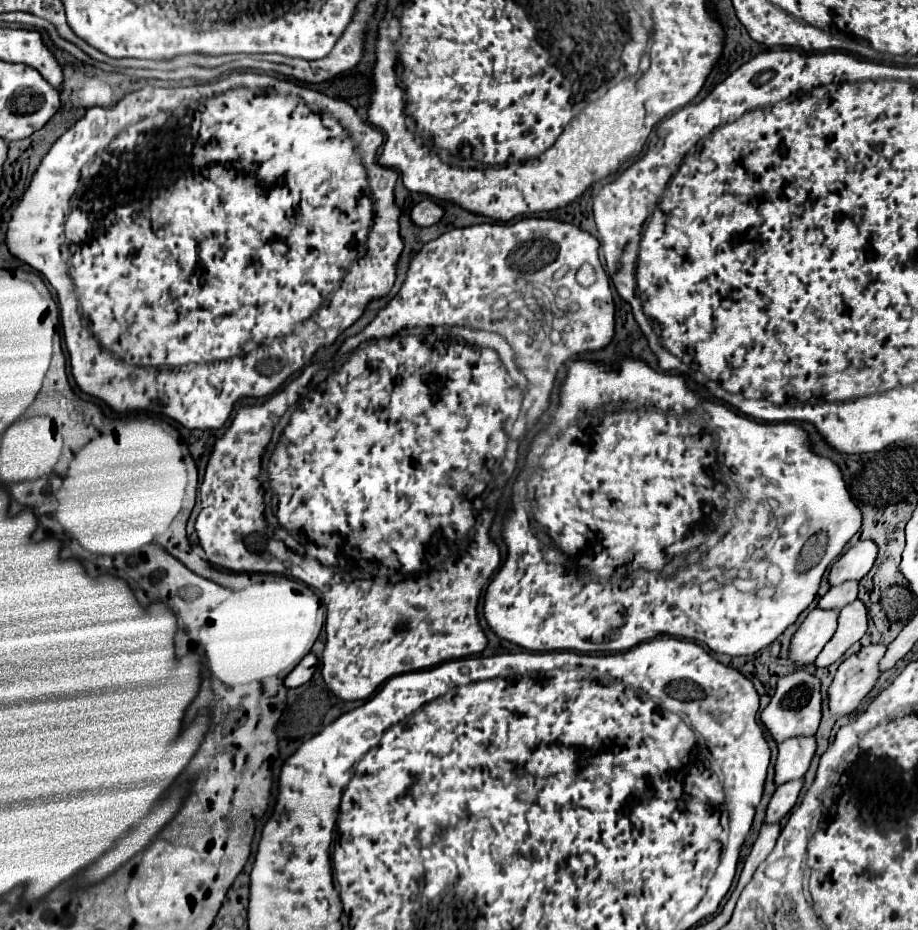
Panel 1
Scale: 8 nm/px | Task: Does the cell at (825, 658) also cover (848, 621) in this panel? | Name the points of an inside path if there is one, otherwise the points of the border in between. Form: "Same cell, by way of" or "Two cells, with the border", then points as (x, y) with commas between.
Same cell, by way of (840, 640)

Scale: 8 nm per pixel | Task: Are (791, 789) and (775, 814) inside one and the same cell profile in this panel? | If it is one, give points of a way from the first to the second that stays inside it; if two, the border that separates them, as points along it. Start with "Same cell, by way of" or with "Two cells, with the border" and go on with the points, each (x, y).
Same cell, by way of (782, 801)

